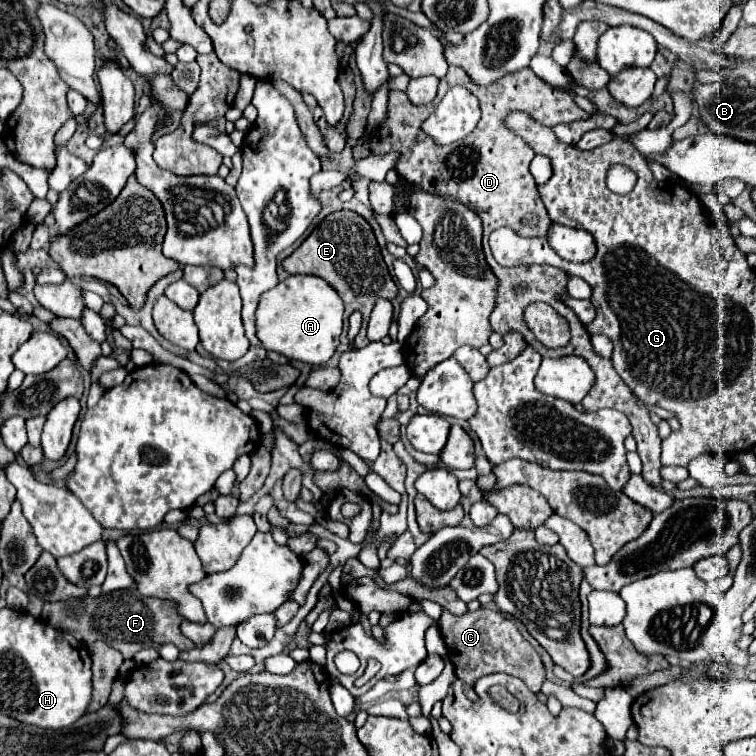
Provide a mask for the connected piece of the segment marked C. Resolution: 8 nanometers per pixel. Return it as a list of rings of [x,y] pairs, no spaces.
[[[481,608],[477,612],[467,612],[463,616],[453,616],[443,610],[441,616],[441,636],[447,644],[449,658],[455,664],[457,676],[467,684],[467,696],[471,700],[477,698],[473,692],[473,682],[485,674],[505,672],[511,676],[521,678],[529,690],[539,692],[541,682],[545,680],[545,668],[541,664],[539,654],[533,650],[533,646],[519,634],[517,626],[511,618],[503,616],[497,610]]]

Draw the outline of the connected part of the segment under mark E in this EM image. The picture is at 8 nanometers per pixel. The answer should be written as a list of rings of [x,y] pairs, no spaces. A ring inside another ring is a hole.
[[[339,210],[329,216],[325,216],[315,230],[305,238],[301,248],[297,248],[291,256],[283,260],[283,268],[287,274],[315,274],[329,282],[337,294],[341,296],[345,304],[345,318],[353,310],[361,310],[363,314],[363,326],[355,340],[355,346],[365,346],[369,340],[365,336],[369,314],[379,298],[395,298],[397,286],[387,270],[387,264],[383,262],[381,248],[377,246],[373,228],[369,222],[351,210]]]

